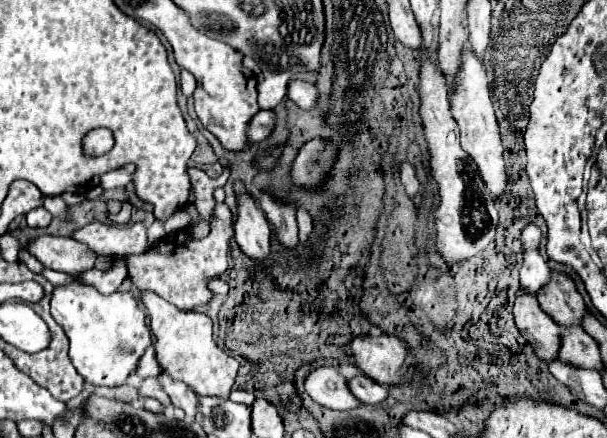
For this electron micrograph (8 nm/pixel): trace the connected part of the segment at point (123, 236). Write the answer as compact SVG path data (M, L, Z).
M137 221L133 225L85 225L73 233L73 239L79 239L97 255L121 257L131 253L143 253L147 247L147 227L143 221Z

